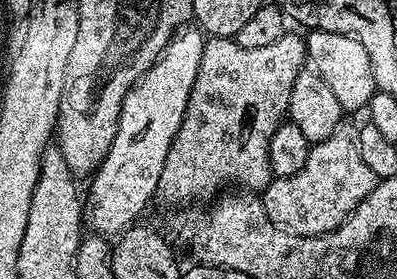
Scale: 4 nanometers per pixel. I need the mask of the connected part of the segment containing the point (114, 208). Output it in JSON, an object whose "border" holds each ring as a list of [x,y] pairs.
{"border":[[[187,25],[175,31],[162,56],[124,97],[116,137],[97,171],[93,172],[89,180],[90,195],[88,191],[84,199],[84,219],[91,232],[103,237],[121,235],[141,220],[138,218],[142,210],[149,205],[150,198],[157,196],[168,149],[172,149],[172,141],[176,133],[180,133],[180,121],[184,121],[188,97],[192,97],[196,73],[200,73],[203,46],[204,35],[197,26]]]}

